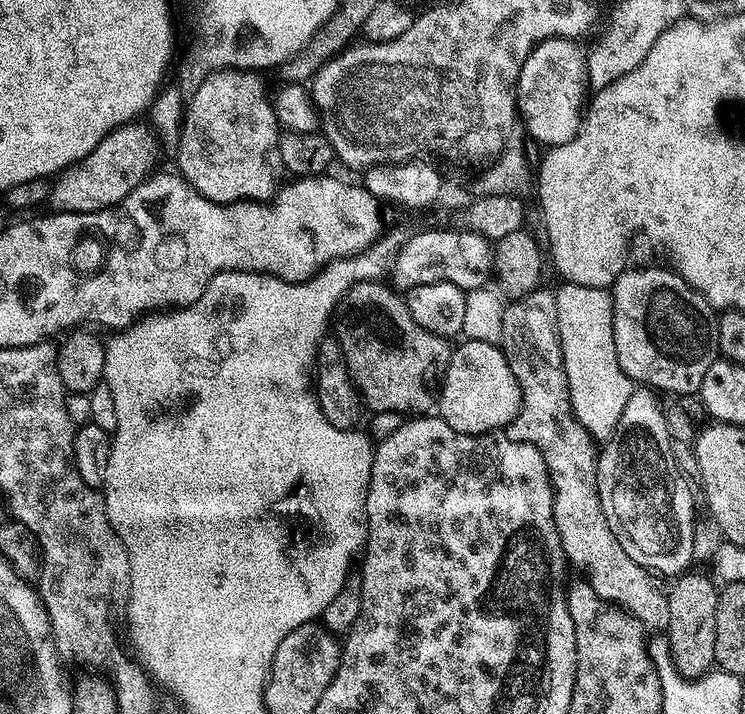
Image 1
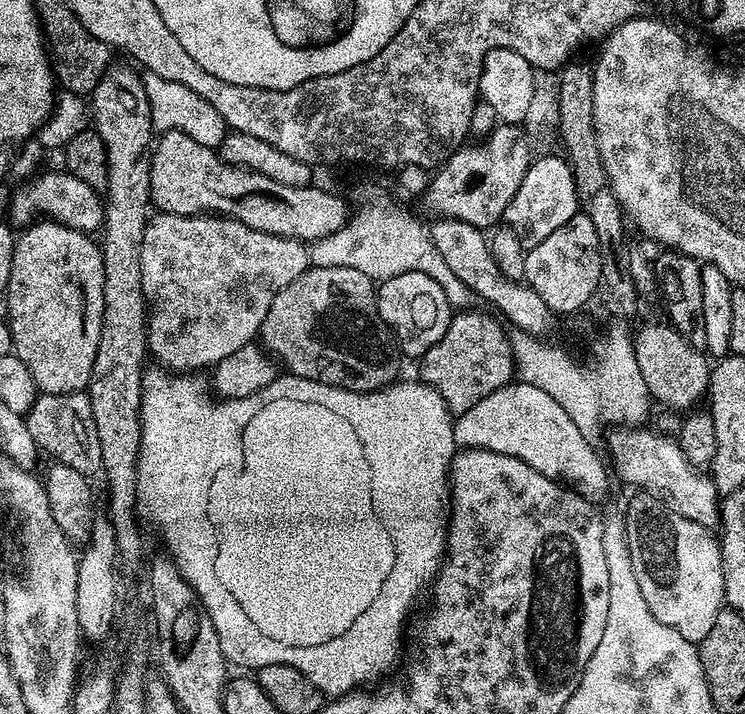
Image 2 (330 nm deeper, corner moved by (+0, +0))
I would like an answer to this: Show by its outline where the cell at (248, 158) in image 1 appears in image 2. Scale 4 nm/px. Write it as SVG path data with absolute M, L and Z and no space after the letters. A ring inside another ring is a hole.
M157 211L142 234L142 290L146 308L146 348L157 365L176 374L211 369L234 350L253 343L278 290L286 290L310 266L310 252L301 241L250 230L229 216L172 216Z

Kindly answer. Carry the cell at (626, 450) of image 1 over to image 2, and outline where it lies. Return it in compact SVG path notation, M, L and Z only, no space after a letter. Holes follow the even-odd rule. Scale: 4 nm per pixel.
M643 499L634 501L632 509L626 512L626 535L630 546L630 562L634 566L634 575L638 577L638 586L642 586L644 604L650 606L650 614L654 614L654 618L658 618L662 626L678 630L682 638L686 638L691 644L699 645L700 641L706 638L706 634L710 634L714 618L718 618L721 608L726 604L724 571L717 537L709 529L665 508L655 499Z

